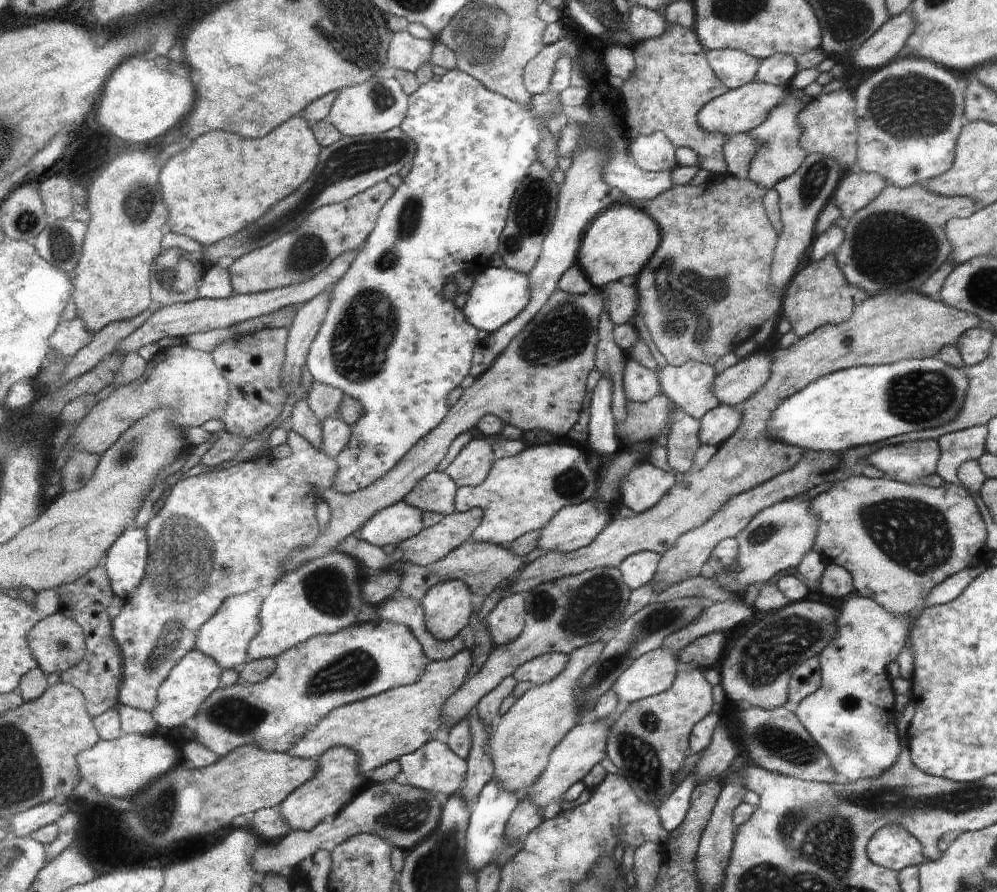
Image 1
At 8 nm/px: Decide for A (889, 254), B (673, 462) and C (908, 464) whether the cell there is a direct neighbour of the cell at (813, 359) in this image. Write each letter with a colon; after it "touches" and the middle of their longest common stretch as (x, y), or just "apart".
A: touches (895, 290)
B: touches (685, 472)
C: apart

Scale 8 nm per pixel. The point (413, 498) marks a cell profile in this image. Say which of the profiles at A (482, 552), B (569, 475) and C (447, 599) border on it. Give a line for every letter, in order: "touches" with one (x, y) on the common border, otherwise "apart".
A: apart
B: touches (453, 500)
C: apart

